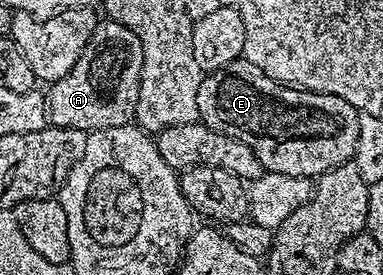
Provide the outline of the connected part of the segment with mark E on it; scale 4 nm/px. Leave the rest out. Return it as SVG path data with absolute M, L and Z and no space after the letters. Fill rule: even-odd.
M243 57L223 65L217 71L210 71L202 78L199 85L200 122L227 137L235 137L248 145L255 157L265 166L268 173L279 173L296 179L312 180L330 171L341 163L348 163L355 153L359 135L357 108L352 107L343 97L320 95L317 91L303 91L299 87L286 87L277 83L259 65L251 65Z

